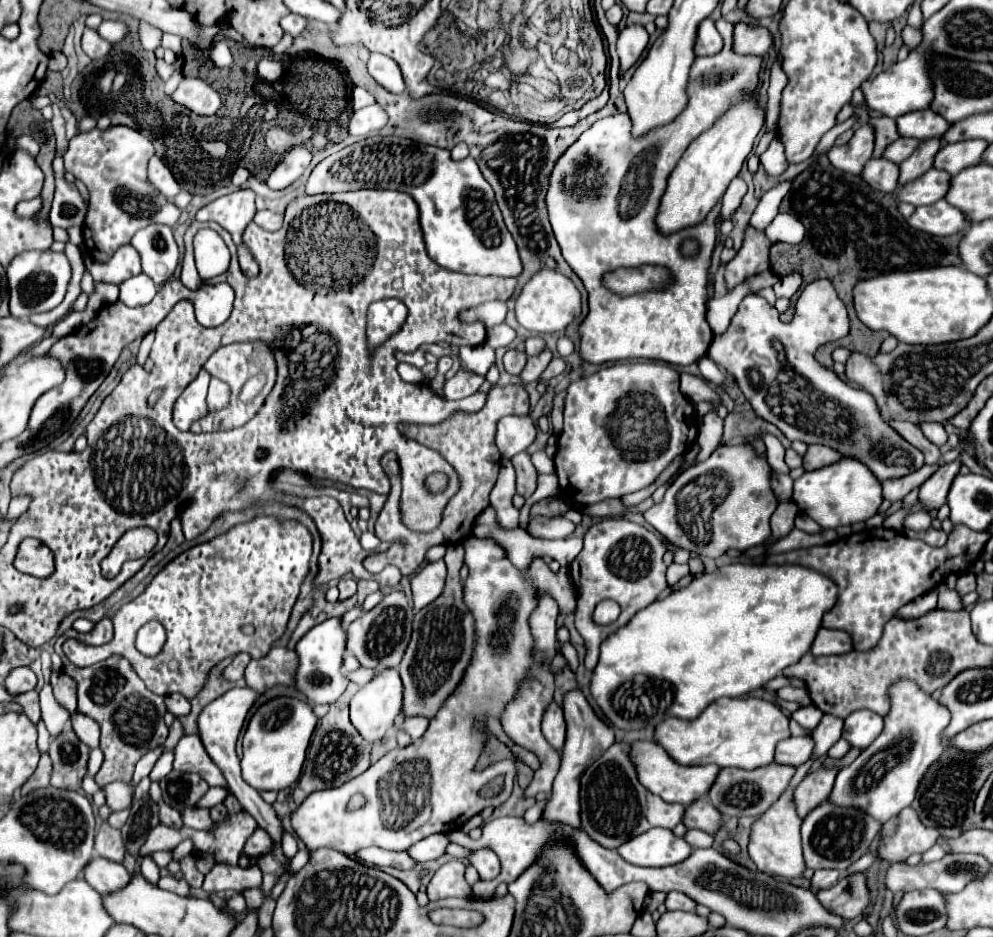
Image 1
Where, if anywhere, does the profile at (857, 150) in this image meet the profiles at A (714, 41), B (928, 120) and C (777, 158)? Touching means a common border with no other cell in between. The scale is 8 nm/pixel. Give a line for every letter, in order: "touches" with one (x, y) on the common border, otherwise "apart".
A: apart
B: apart
C: apart

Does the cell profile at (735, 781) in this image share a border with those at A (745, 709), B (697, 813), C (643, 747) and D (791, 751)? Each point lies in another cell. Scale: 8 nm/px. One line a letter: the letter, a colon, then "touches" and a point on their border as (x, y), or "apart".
A: touches (746, 768)
B: touches (715, 808)
C: touches (713, 782)
D: touches (785, 764)

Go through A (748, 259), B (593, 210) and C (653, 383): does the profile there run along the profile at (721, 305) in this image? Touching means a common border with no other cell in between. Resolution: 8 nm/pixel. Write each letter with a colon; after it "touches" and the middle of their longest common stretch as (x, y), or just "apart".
A: touches (735, 286)
B: touches (707, 319)
C: apart

